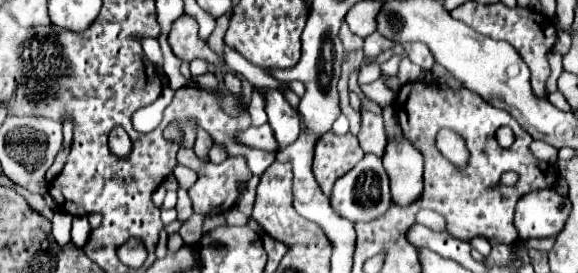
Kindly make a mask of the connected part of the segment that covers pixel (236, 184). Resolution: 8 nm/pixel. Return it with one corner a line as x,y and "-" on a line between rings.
179,148
177,152
177,162
185,164
193,170
197,170
197,182
193,184
193,188
189,188
189,196
193,202
193,210
209,216
209,214
223,214
227,210
231,210
235,206
235,202
239,200
245,184
251,178
251,172
247,168
247,162
243,156
229,156
227,160
223,160
221,164
213,164
211,160
201,160
193,148

